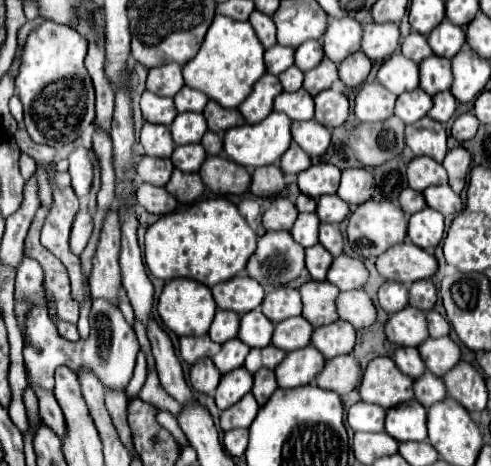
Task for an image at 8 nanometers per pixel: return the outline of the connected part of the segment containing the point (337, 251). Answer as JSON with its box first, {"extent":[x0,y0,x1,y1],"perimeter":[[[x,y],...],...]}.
{"extent":[320,224,344,256],"perimeter":[[[320,224],[320,244],[332,256],[340,256],[344,252],[344,238],[340,228],[334,224]]]}

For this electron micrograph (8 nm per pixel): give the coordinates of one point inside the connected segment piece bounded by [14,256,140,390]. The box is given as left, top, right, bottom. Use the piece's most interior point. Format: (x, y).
(110, 350)

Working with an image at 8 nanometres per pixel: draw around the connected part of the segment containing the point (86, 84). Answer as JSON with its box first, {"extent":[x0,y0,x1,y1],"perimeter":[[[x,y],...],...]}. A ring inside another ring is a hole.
{"extent":[16,22,94,144],"perimeter":[[[44,22],[28,34],[16,94],[24,104],[24,122],[38,144],[66,144],[76,140],[94,120],[94,86],[84,68],[88,42],[70,26]],[[64,104],[64,108],[60,108]]]}

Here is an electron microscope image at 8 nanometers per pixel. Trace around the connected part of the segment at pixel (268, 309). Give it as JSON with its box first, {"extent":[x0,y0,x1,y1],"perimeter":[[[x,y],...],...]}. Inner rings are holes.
{"extent":[262,286,302,324],"perimeter":[[[288,286],[274,288],[270,294],[264,296],[262,312],[266,314],[266,318],[272,324],[278,324],[278,322],[282,322],[286,318],[298,316],[302,312],[302,302],[300,302],[298,290],[288,288]]]}

